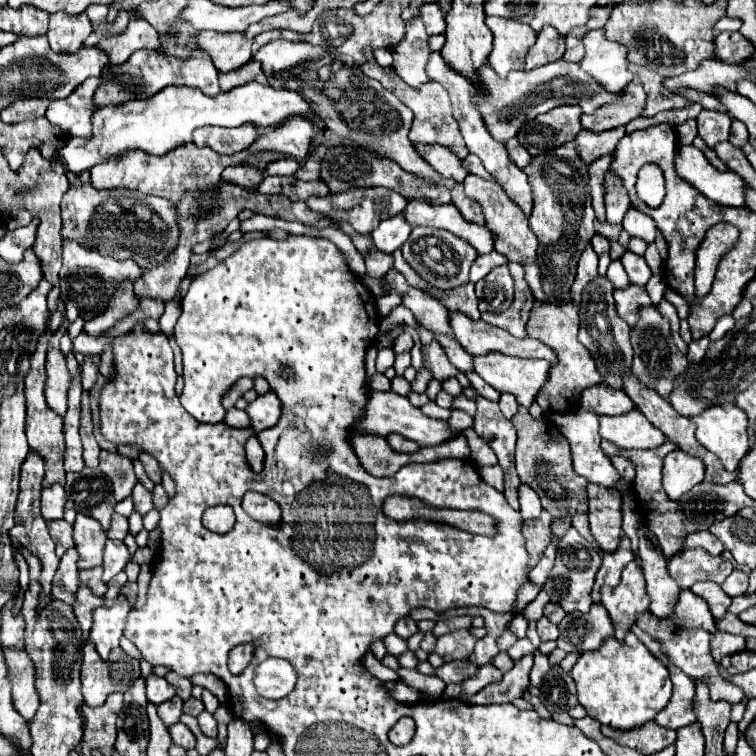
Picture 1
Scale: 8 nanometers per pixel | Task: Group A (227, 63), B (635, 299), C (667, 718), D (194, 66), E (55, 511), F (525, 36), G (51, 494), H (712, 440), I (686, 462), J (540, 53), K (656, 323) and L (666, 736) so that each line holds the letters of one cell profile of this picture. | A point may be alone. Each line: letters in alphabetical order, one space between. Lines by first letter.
A
B
C
D
E G
F
H
I
J
K
L

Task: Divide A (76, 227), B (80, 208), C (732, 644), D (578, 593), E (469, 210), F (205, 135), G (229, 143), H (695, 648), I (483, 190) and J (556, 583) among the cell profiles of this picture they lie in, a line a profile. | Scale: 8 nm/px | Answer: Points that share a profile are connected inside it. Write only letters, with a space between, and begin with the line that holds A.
A B
C
D J
E
F G
H
I

